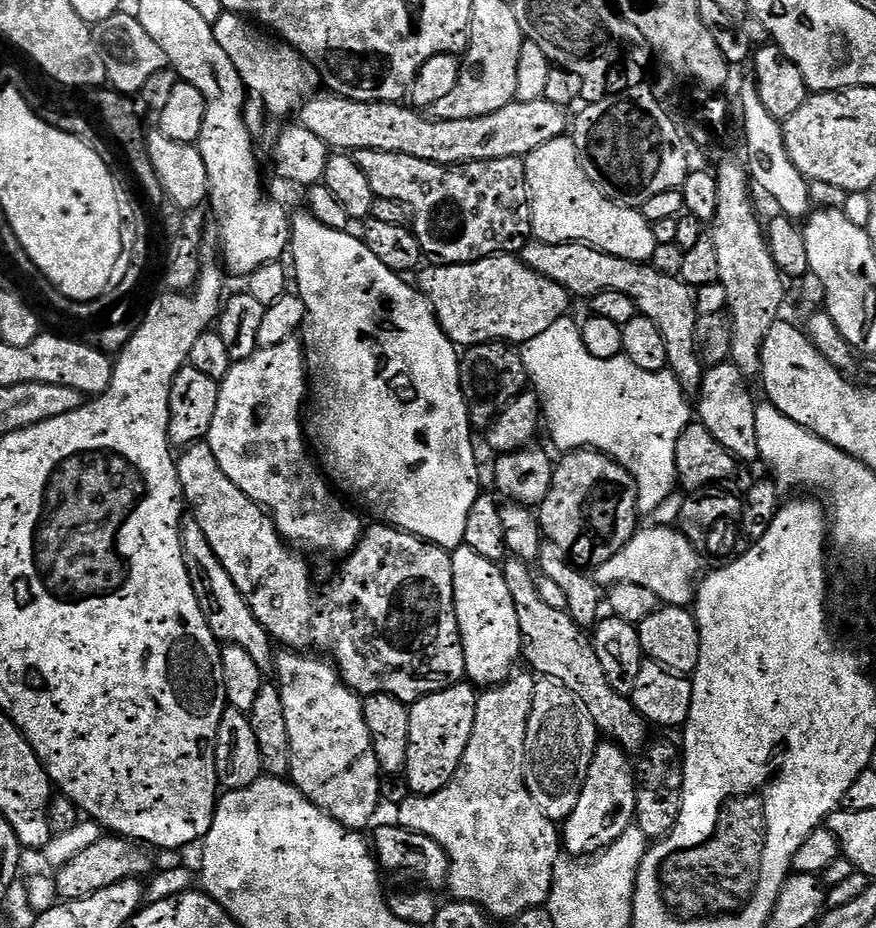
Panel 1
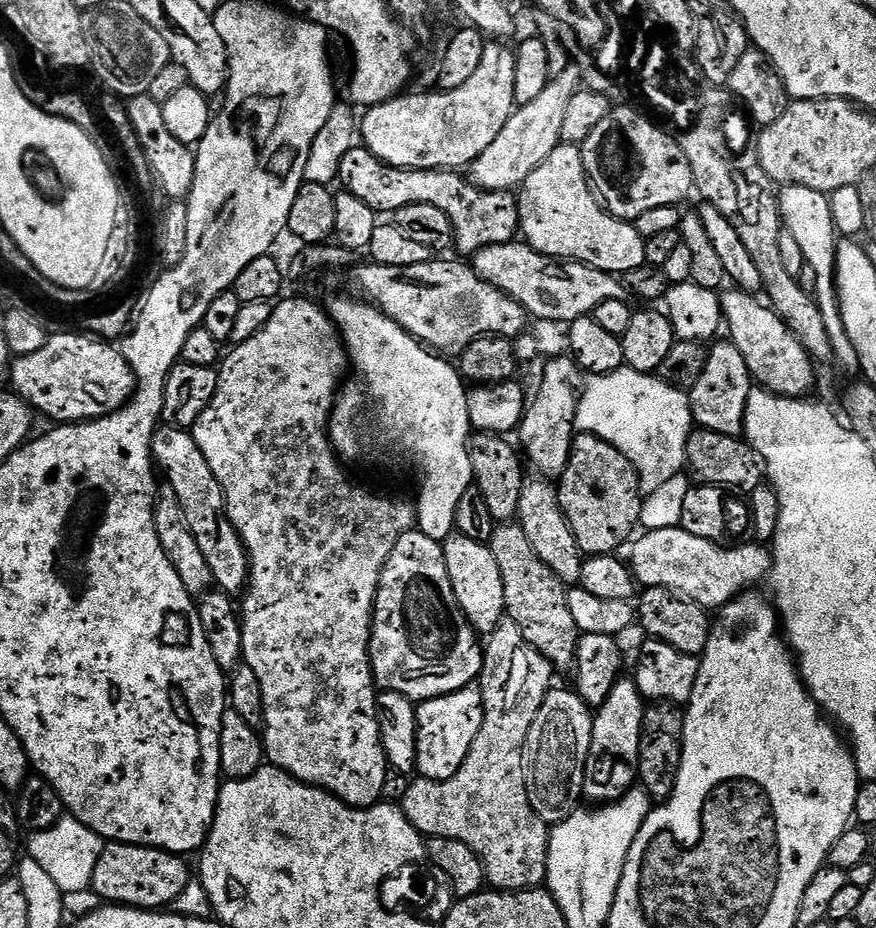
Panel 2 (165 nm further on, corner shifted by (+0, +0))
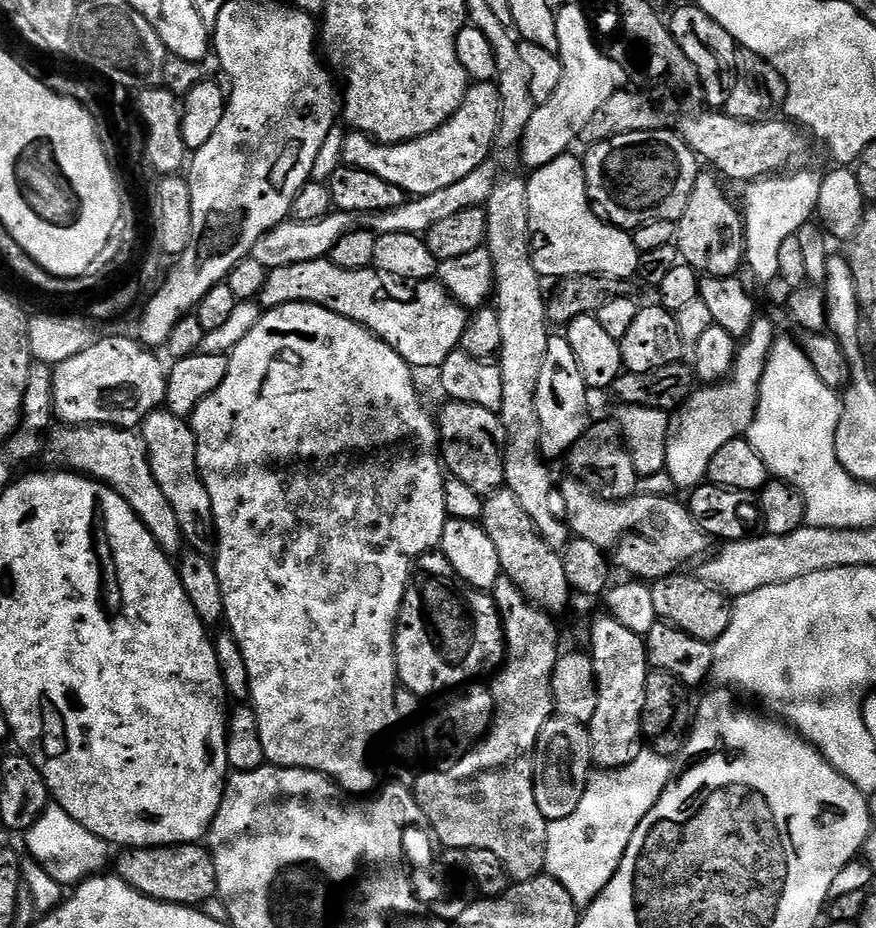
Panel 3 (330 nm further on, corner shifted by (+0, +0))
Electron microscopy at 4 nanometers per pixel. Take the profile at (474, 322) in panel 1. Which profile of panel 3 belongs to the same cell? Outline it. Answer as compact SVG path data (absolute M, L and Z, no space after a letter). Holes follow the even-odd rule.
M327 258L310 262L294 262L290 266L271 269L265 278L265 285L262 286L258 303L264 310L287 304L320 304L342 318L350 318L355 324L369 328L378 339L391 346L407 364L411 364L416 370L420 368L438 370L442 362L446 362L446 358L450 358L450 354L461 347L463 332L470 319L469 313L459 302L452 299L450 293L440 285L439 279L403 280L374 267L342 270L342 266L334 266L334 262Z

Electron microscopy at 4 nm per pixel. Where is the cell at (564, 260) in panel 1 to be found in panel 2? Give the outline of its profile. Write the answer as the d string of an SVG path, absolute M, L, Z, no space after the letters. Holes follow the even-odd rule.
M523 242L486 246L471 257L470 267L483 280L514 298L514 302L528 311L529 317L561 320L564 326L583 316L593 315L602 302L623 300L626 296L624 284L613 273L591 268L577 260L555 260L535 252Z

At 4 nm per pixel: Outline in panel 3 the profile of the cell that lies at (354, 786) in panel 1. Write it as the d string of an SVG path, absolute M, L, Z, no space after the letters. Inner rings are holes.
M287 304L267 309L261 315L258 326L254 326L254 330L250 330L250 334L246 334L246 338L242 338L242 342L238 342L238 346L228 356L228 373L222 386L218 386L218 390L214 390L214 394L205 398L190 417L192 433L196 436L196 466L200 473L200 479L203 480L206 490L210 494L210 502L214 510L214 522L216 523L214 563L218 574L218 586L222 586L224 620L226 625L228 624L227 631L236 639L242 650L242 658L246 658L246 674L250 676L250 690L248 691L250 707L256 711L258 718L258 734L262 734L264 759L269 765L278 768L301 768L311 772L321 772L323 776L329 776L335 784L340 785L349 794L375 793L381 783L380 760L376 755L379 754L380 747L384 744L384 735L390 732L394 724L394 694L398 687L396 679L396 620L400 616L400 607L408 589L408 581L412 578L413 558L425 556L427 552L439 549L444 527L450 518L442 495L446 472L442 467L441 457L438 455L440 443L438 424L433 413L431 416L424 409L424 404L420 401L420 392L416 389L416 380L412 375L414 375L412 365L407 364L391 346L378 339L369 328L355 324L350 318L342 318L338 314L326 310L320 304Z

